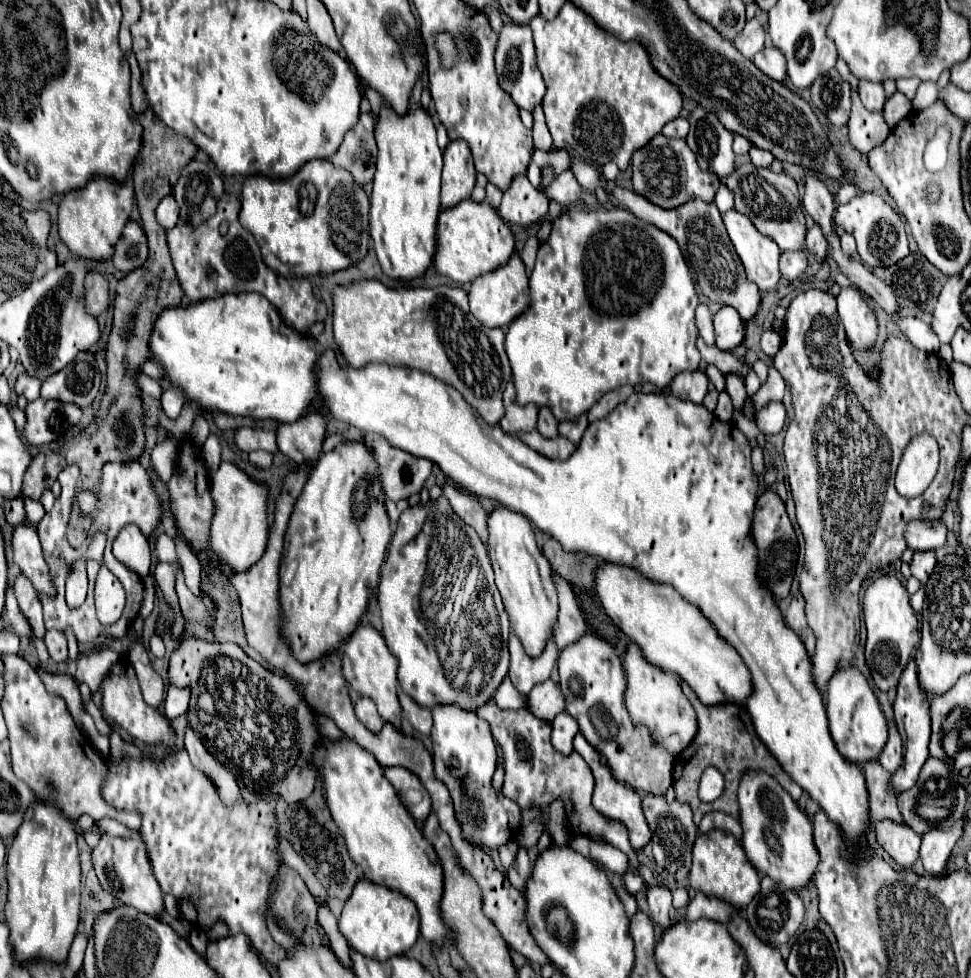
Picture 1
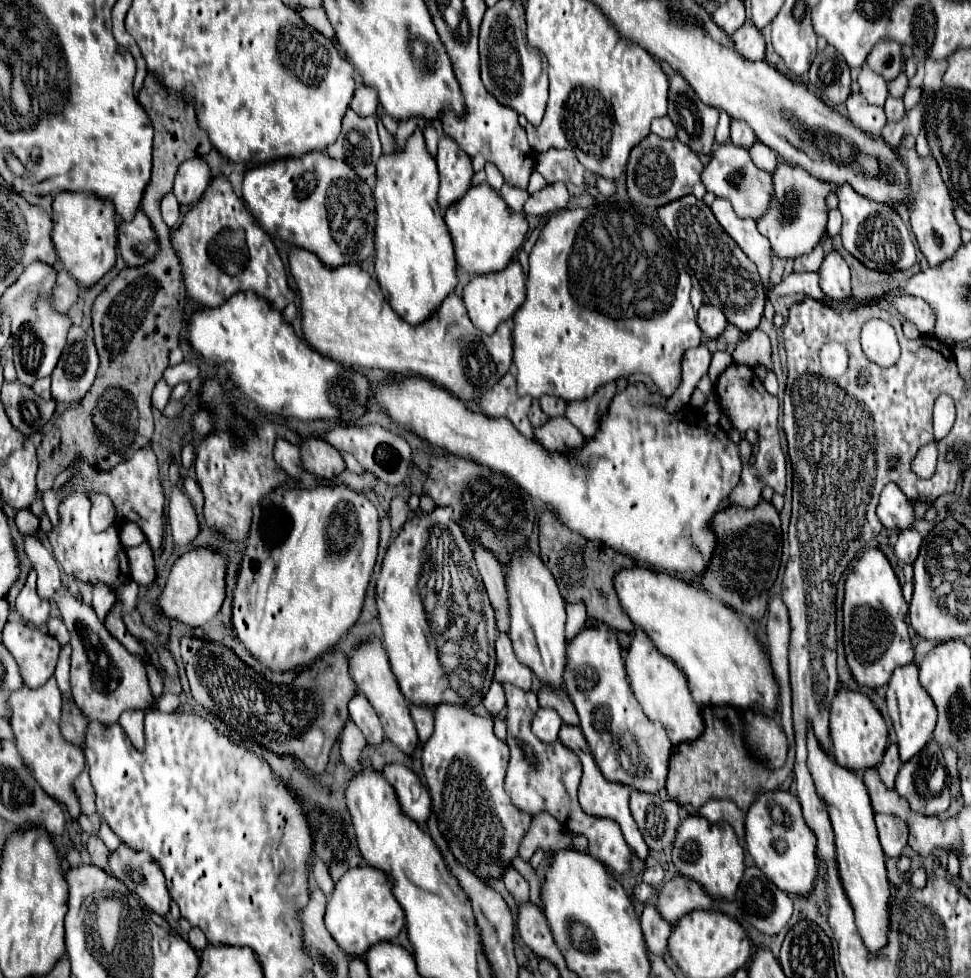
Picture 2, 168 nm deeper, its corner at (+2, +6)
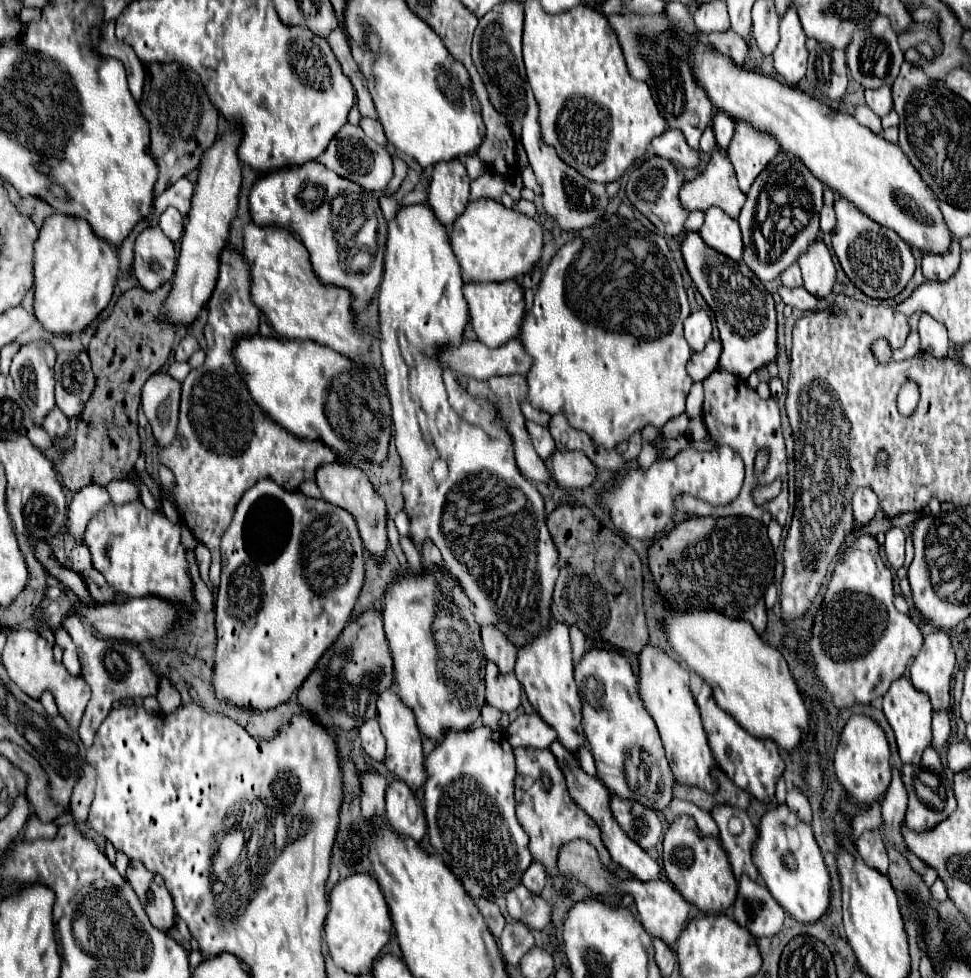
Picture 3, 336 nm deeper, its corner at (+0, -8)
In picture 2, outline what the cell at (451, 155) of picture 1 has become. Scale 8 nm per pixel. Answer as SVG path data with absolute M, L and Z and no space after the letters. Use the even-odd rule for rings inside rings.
M443 135L439 139L437 151L437 169L439 169L439 207L447 209L455 201L459 201L467 189L471 187L473 167L467 153L459 149L451 137Z

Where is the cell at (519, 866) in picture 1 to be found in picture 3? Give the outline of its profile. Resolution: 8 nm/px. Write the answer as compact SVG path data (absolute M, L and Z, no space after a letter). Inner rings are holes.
M523 883L507 893L507 911L531 931L541 931L551 921L551 905L543 897L531 893Z

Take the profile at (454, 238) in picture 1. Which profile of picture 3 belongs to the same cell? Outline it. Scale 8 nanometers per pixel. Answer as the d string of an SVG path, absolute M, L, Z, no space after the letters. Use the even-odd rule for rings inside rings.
M477 199L471 201L463 215L457 217L451 231L451 243L455 255L459 255L457 259L463 275L467 275L471 281L493 283L529 273L541 259L543 233L541 225L531 217L515 209L507 209L499 201Z

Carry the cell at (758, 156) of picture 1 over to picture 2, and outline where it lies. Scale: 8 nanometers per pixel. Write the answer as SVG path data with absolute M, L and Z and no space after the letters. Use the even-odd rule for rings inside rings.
M731 119L731 143L747 149L753 145L753 141L755 141L755 133L751 131L751 127L745 121Z

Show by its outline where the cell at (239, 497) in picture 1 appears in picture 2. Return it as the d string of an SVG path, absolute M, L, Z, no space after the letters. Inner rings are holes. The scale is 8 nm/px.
M195 549L195 551L181 555L175 561L175 565L161 589L161 595L157 597L153 607L159 611L161 617L177 619L191 627L199 627L199 625L211 621L219 613L221 603L225 599L227 563L229 563L229 559L225 555L215 555L209 549Z

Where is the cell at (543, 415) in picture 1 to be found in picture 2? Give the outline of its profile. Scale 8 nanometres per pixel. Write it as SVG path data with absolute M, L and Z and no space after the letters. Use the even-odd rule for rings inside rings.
M533 401L533 407L529 409L529 421L533 427L539 427L539 425L545 425L549 421L549 417L539 409L537 401Z

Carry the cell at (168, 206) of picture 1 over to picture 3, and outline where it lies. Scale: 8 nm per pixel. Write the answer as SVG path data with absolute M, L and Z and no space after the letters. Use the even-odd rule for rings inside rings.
M167 207L163 211L163 215L159 217L159 229L171 239L171 241L179 241L181 235L183 235L183 229L185 229L185 221L183 221L183 215L173 209L173 207Z

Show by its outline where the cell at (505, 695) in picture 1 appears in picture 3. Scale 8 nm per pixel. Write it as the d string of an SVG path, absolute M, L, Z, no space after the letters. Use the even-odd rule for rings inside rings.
M487 703L481 709L481 719L483 719L483 725L493 731L505 731L509 727L509 715L503 711L495 711L495 707Z

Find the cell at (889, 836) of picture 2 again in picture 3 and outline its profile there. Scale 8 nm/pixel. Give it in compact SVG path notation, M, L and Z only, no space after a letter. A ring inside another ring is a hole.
M865 831L857 839L857 851L859 851L859 855L863 857L863 861L869 867L875 867L877 871L887 873L889 857L887 857L887 849L885 849L883 835L879 831Z

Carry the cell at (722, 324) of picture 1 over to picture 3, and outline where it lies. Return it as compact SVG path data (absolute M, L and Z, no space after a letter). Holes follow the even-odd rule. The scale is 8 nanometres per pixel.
M693 311L685 321L685 339L691 343L693 351L703 351L713 339L713 325L707 311Z

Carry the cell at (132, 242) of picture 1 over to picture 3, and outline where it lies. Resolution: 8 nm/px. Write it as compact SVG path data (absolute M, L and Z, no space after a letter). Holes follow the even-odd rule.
M149 227L137 237L133 271L141 287L155 291L165 285L173 273L173 263L173 243L161 233L159 227Z

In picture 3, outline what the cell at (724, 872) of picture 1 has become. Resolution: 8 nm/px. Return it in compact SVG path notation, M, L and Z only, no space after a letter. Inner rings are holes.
M675 817L663 839L663 861L667 879L681 895L703 913L725 913L737 897L737 879L733 877L729 857L717 837L699 831L693 817Z

